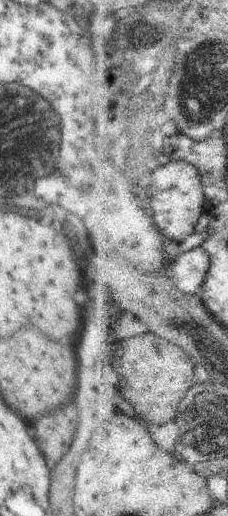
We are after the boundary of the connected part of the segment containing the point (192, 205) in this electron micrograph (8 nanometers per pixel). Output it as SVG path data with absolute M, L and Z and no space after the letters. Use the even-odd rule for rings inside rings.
M185 160L173 161L166 166L159 166L153 174L147 194L157 225L165 233L165 237L178 243L195 233L201 217L210 210L201 170Z

